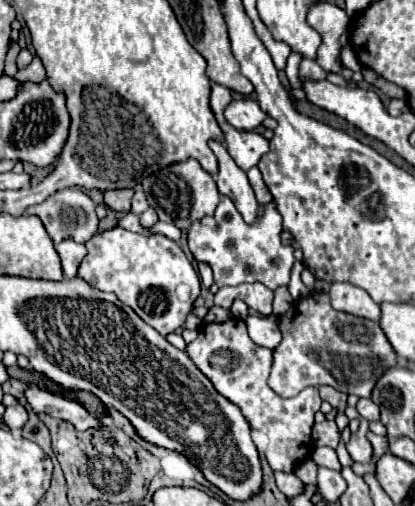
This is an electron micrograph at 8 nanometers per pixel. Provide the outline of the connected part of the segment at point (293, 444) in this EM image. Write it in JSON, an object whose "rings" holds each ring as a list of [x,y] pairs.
{"rings":[[[228,320],[222,324],[206,324],[194,342],[188,344],[188,356],[198,370],[214,384],[214,388],[230,402],[234,402],[246,416],[252,428],[268,434],[266,460],[272,470],[294,472],[294,468],[306,460],[312,450],[312,424],[314,414],[320,410],[320,394],[316,388],[304,388],[294,398],[280,398],[268,386],[268,374],[272,368],[272,350],[254,344],[246,332],[244,320]]]}

